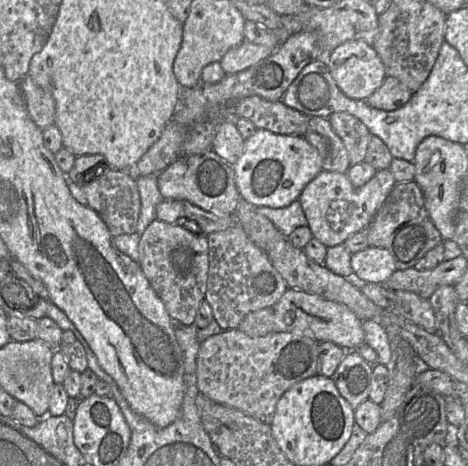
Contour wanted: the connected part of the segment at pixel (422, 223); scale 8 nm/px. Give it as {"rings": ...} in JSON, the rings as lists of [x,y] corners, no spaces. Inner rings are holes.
{"rings":[[[414,180],[395,184],[387,200],[365,230],[369,245],[389,251],[397,270],[413,268],[429,250],[443,242],[424,206],[422,191]]]}

